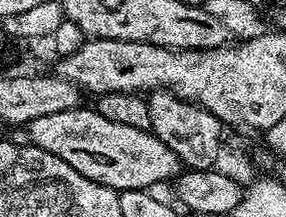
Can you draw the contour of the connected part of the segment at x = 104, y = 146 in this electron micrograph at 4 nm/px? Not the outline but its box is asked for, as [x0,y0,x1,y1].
[26,106,182,191]

